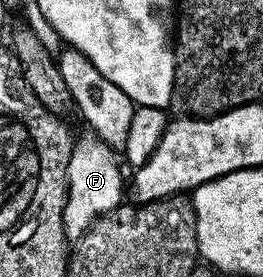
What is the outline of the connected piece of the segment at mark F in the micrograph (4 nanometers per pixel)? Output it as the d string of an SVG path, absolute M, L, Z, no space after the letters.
M86 132L83 138L79 137L75 141L74 151L68 160L66 203L63 208L63 224L67 239L81 239L97 218L123 205L124 181L120 178L117 167L119 159L114 154L116 154L115 147L109 146L93 133Z

